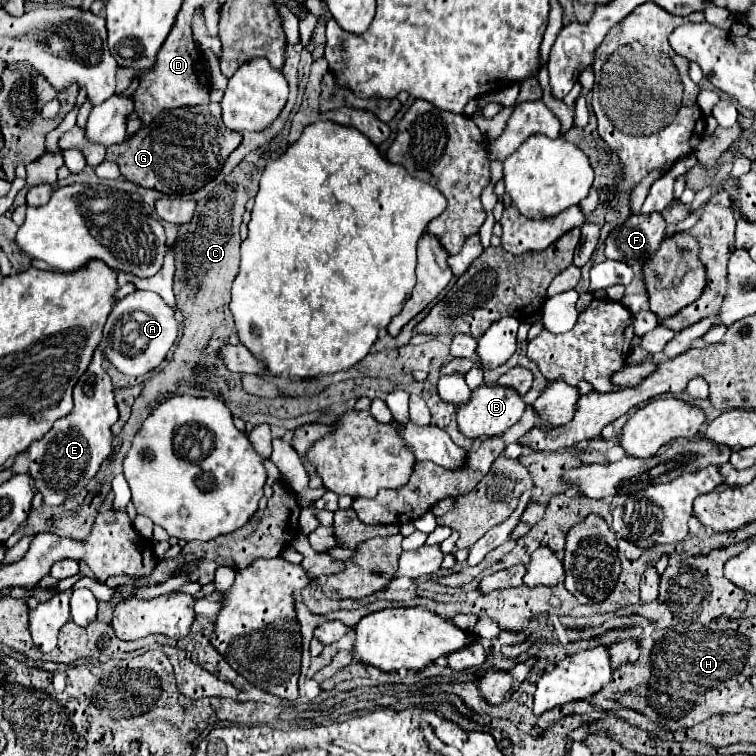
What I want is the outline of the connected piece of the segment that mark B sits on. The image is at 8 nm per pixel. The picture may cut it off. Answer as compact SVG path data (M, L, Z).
M482 385L476 391L472 391L472 397L466 405L458 407L458 431L468 437L468 439L480 439L480 437L498 437L502 435L508 427L512 427L524 413L526 405L522 397L508 389L508 387L498 387L498 385Z

